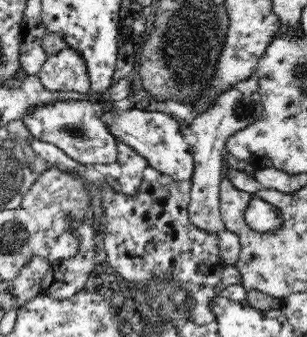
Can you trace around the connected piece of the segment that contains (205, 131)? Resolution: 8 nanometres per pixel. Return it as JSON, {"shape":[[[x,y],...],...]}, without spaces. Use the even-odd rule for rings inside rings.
{"shape":[[[255,76],[247,77],[233,88],[222,92],[214,101],[213,106],[200,112],[190,125],[192,133],[196,135],[196,144],[193,148],[194,171],[191,177],[190,204],[188,214],[190,222],[207,233],[216,233],[219,236],[220,258],[223,264],[235,265],[239,261],[239,238],[226,230],[226,225],[220,214],[219,189],[221,183],[222,163],[226,157],[225,143],[228,137],[234,135],[240,128],[252,125],[263,113],[261,97],[259,96],[259,83]]]}

